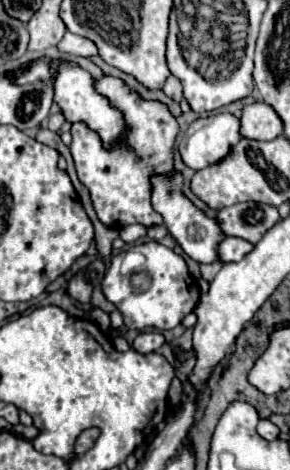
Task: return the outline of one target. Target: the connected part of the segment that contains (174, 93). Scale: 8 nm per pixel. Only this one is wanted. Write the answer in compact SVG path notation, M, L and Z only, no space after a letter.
M169 76L169 80L167 80L165 86L163 86L163 92L165 92L169 98L173 98L175 102L181 102L181 98L183 98L183 94L181 94L181 82L179 82L175 76Z

